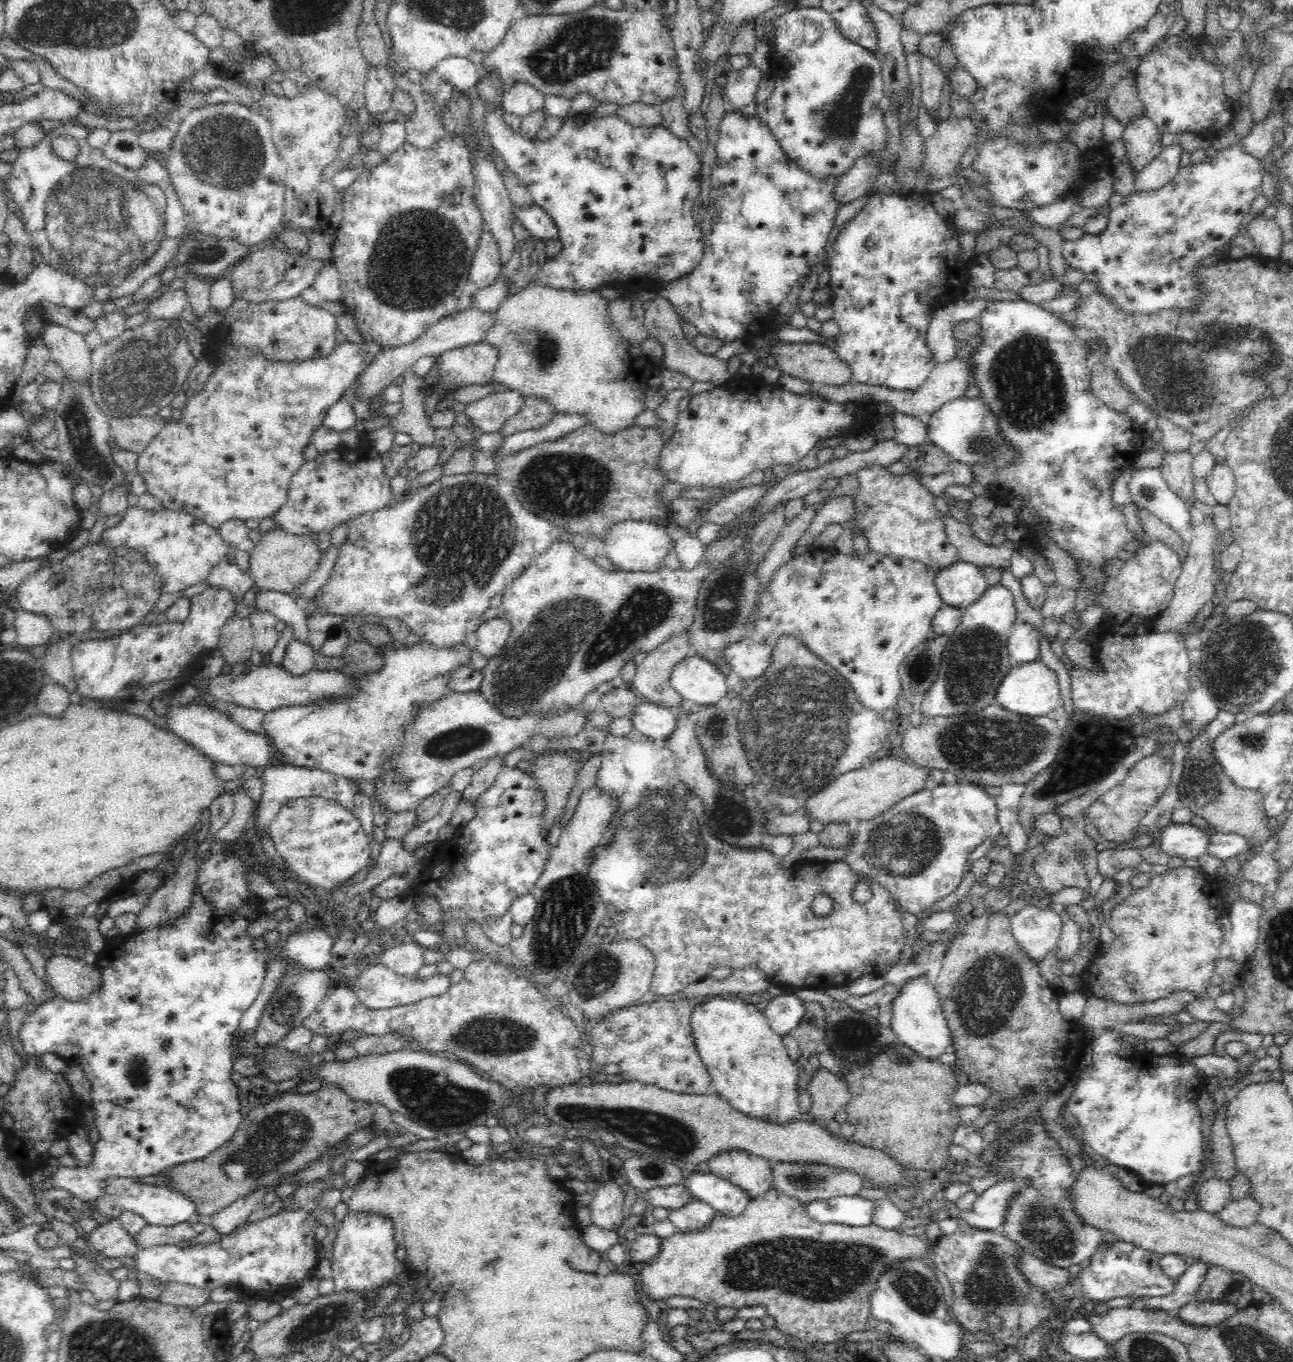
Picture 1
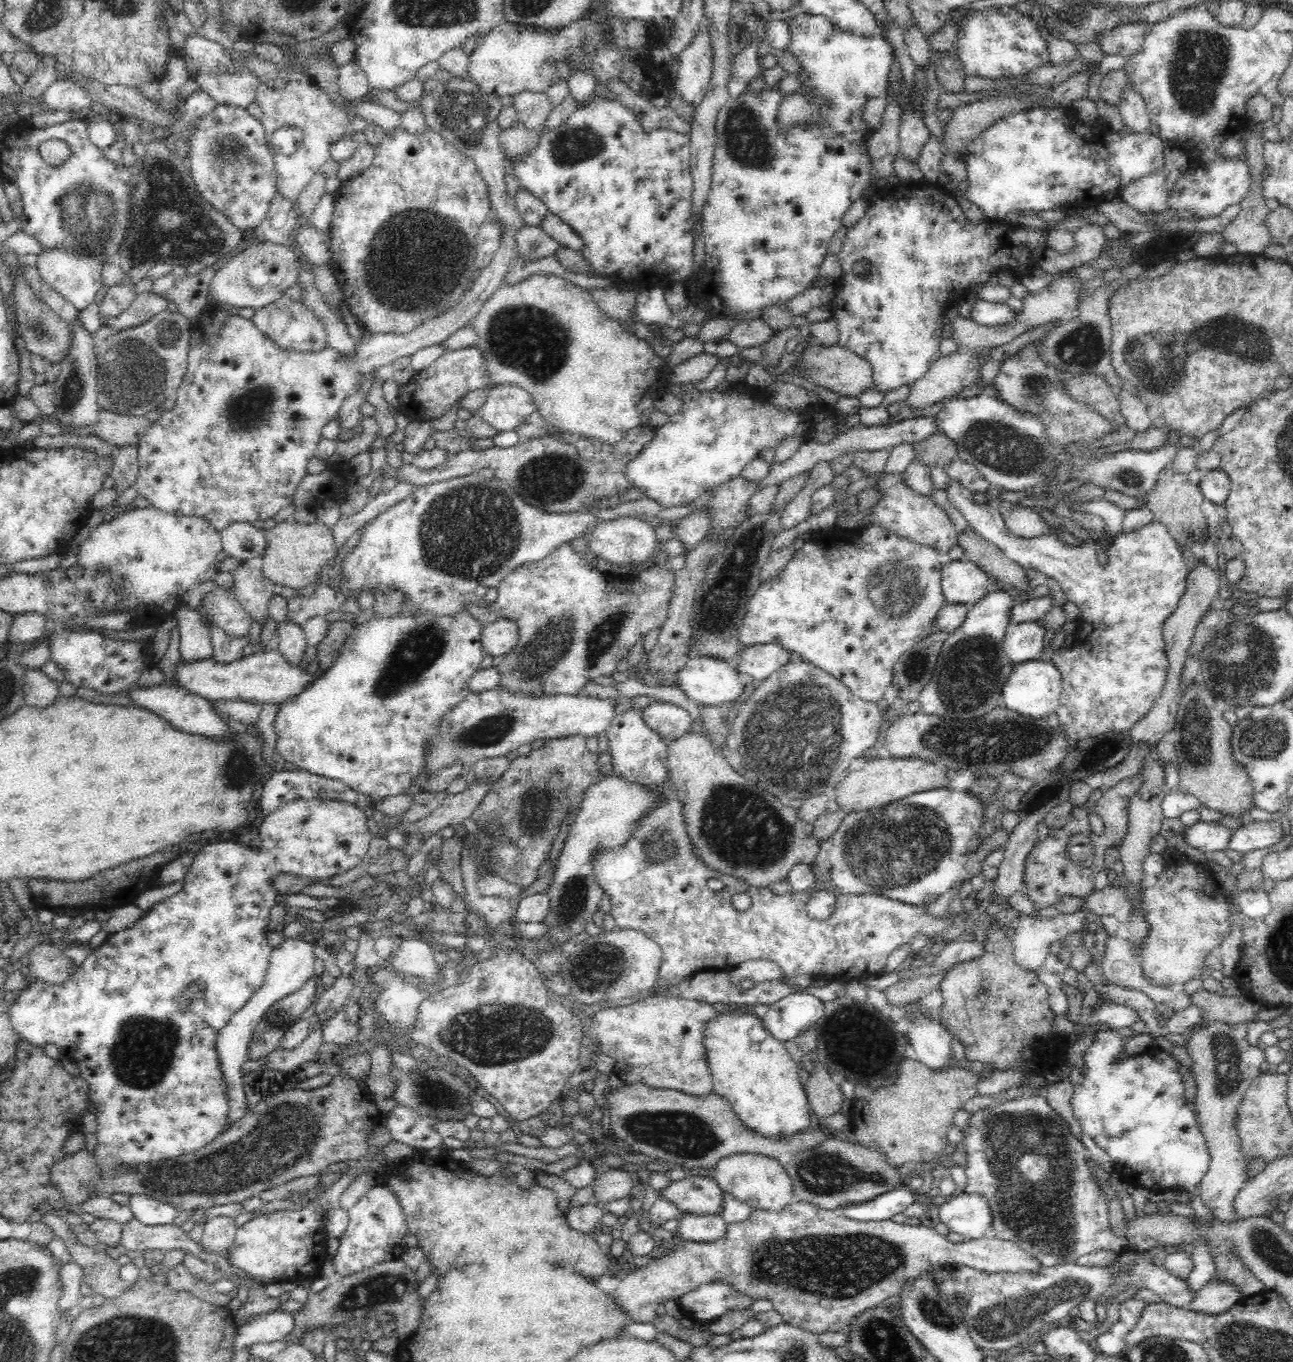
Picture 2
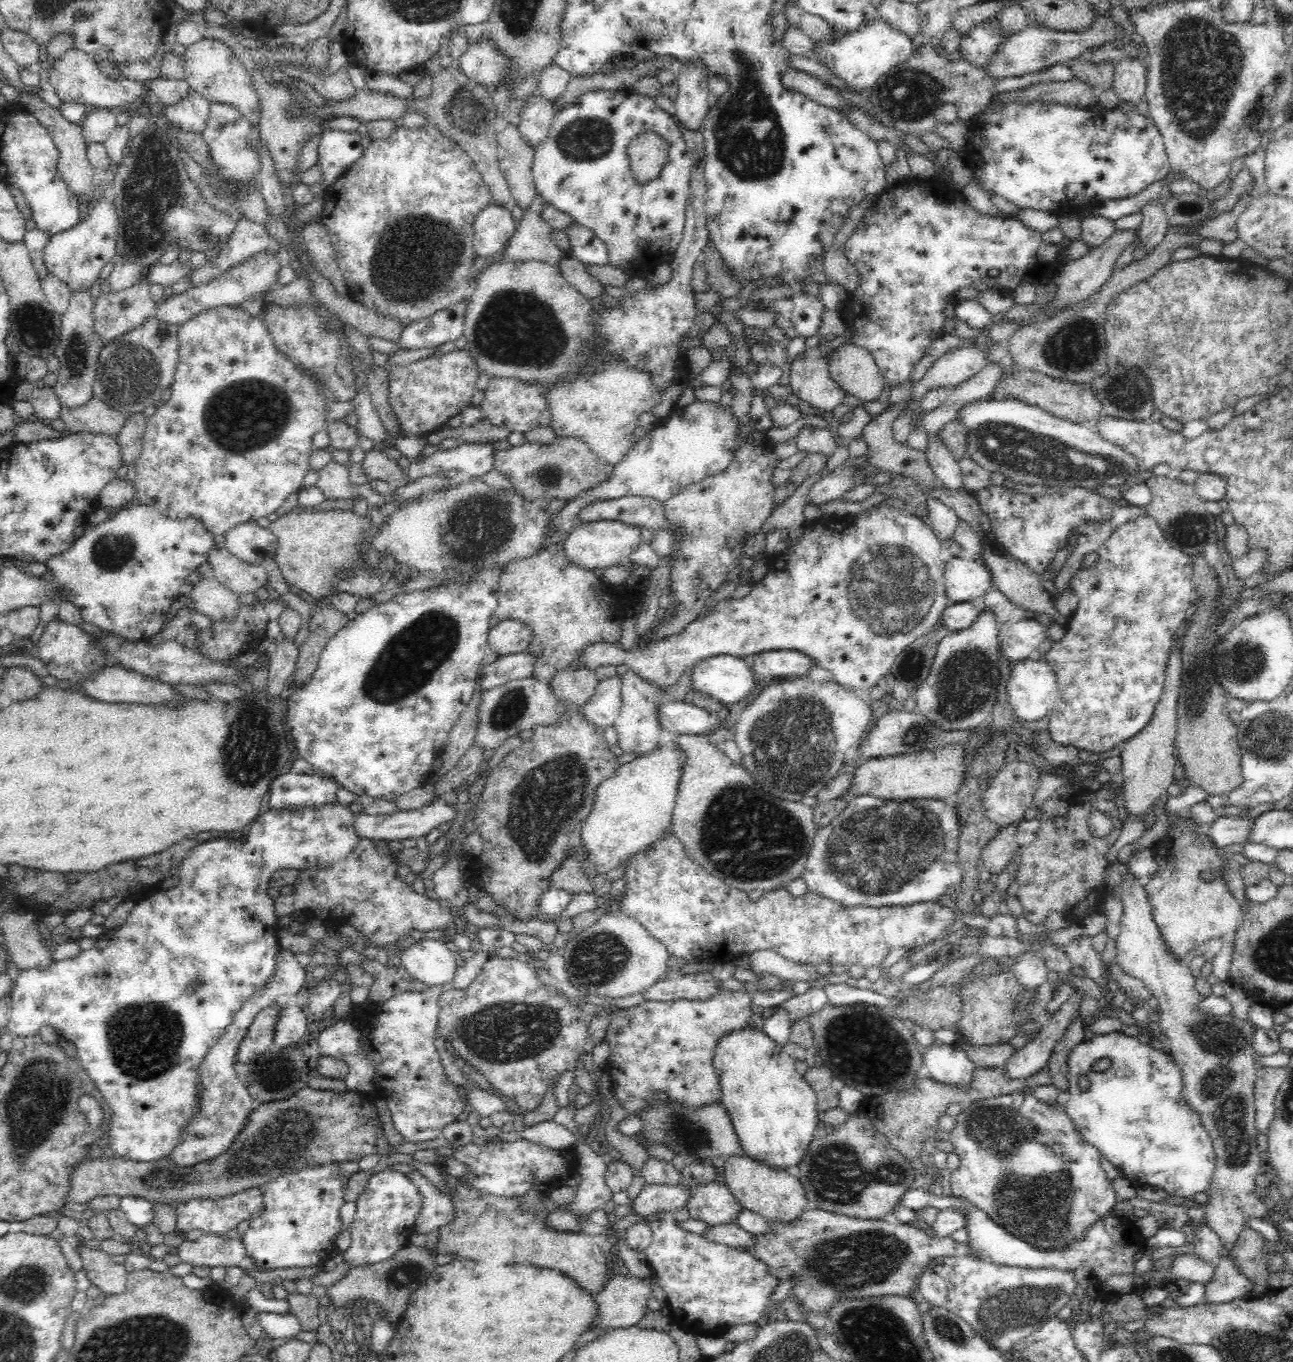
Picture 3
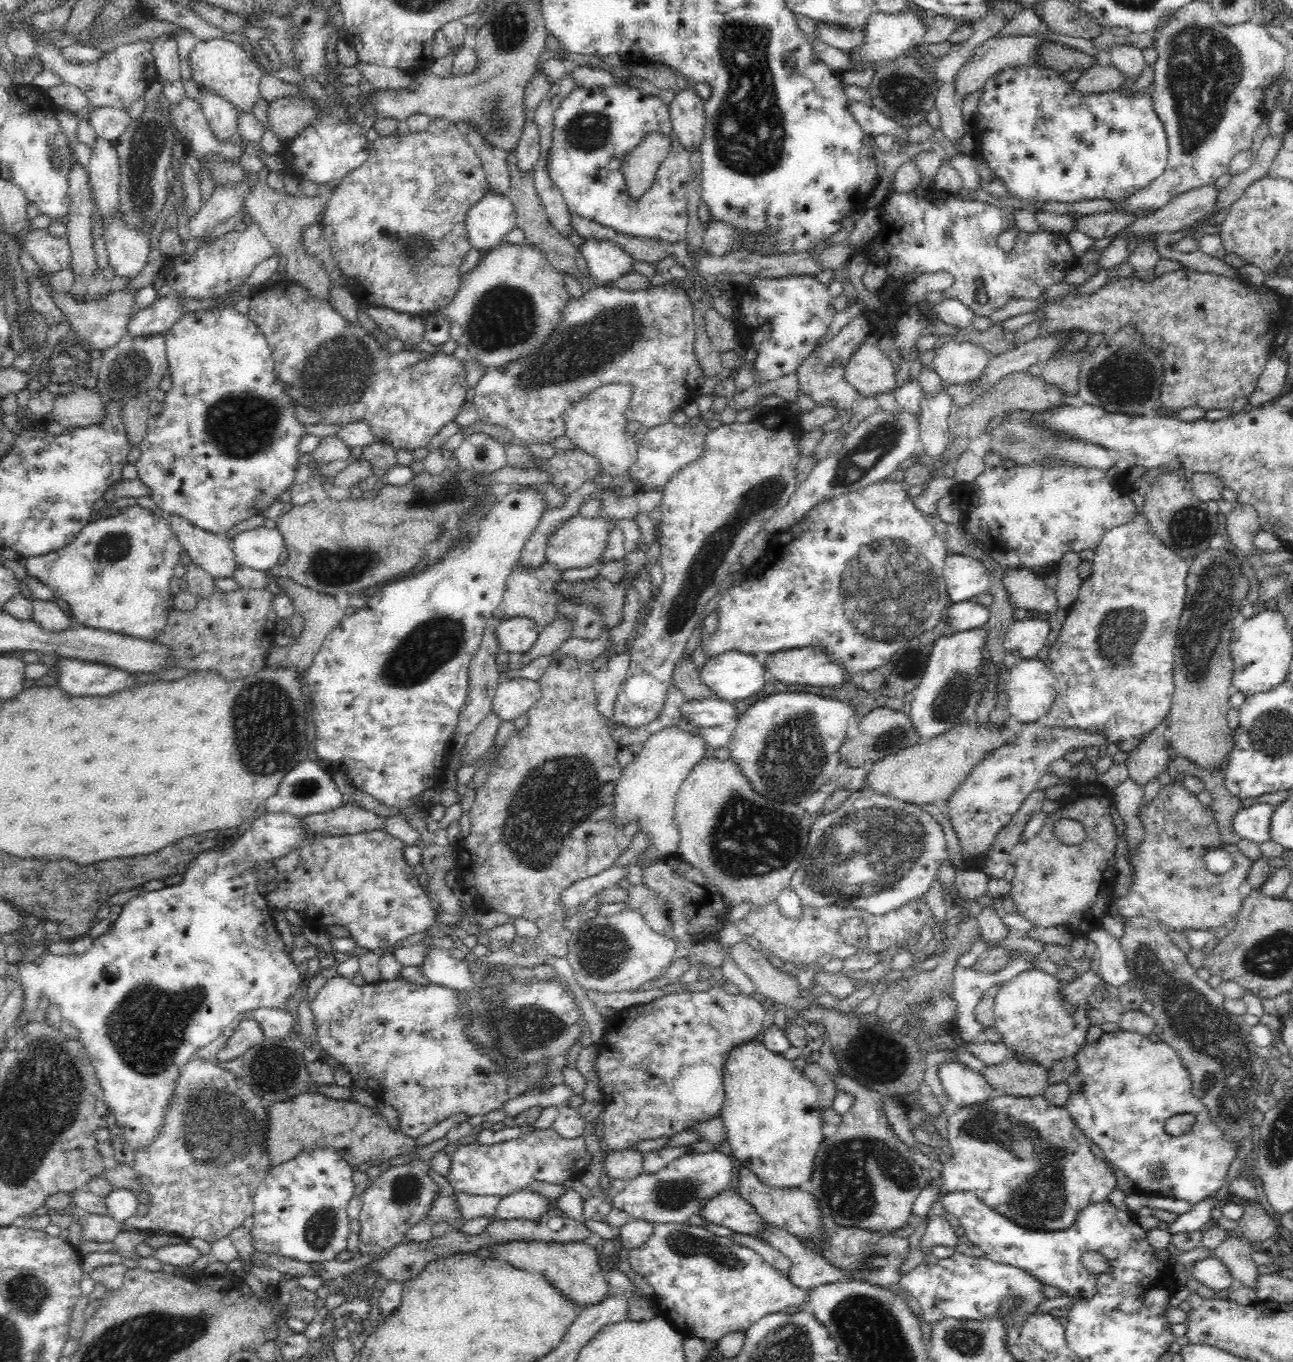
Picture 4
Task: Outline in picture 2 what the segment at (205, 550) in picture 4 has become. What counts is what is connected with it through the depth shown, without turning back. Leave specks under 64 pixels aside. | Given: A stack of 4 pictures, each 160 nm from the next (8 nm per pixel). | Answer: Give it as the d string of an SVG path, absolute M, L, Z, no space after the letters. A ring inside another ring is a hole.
M242 563L236 569L231 588L246 616L251 622L260 624L261 628L270 617L269 601L274 594L281 595L288 602L299 595L298 589L274 584L262 575L262 569L252 569Z

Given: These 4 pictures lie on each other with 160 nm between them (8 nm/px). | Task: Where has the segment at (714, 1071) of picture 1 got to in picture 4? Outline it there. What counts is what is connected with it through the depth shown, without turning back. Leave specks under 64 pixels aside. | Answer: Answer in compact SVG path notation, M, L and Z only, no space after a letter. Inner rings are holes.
M755 1038L734 1046L728 1052L723 1068L723 1088L725 1101L719 1115L728 1132L726 1150L738 1159L740 1164L750 1167L768 1186L805 1186L812 1174L812 1160L826 1135L822 1127L822 1107L819 1105L818 1089L803 1076L803 1070L794 1067L791 1060L772 1052L762 1041Z

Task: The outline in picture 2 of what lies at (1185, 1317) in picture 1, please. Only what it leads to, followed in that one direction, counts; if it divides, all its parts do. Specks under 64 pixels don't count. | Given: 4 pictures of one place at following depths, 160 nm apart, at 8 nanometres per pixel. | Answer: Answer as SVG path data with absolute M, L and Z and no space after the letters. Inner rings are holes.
M1212 1280L1208 1286L1198 1290L1186 1308L1197 1314L1218 1316L1226 1313L1243 1298L1236 1286Z

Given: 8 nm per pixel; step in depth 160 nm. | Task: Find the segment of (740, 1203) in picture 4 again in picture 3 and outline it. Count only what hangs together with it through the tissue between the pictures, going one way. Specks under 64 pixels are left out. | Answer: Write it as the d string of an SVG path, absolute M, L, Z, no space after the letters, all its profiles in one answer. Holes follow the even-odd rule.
M722 1182L690 1186L685 1207L694 1220L702 1220L706 1224L734 1223L738 1212L742 1210L742 1205Z

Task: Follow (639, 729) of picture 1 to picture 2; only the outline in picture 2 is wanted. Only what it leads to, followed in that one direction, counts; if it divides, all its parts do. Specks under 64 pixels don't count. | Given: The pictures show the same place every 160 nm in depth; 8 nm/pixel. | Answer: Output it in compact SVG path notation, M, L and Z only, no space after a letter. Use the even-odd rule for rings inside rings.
M652 701L640 710L640 717L660 738L673 741L695 727L688 712L680 706L663 701Z

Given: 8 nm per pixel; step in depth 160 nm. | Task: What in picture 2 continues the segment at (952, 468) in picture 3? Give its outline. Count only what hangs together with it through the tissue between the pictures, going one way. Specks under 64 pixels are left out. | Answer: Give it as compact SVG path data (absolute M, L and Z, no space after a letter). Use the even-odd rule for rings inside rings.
M951 481L947 496L964 515L968 526L984 540L995 544L1025 571L1038 570L1054 579L1062 587L1068 602L1076 604L1082 611L1078 630L1074 634L1074 646L1060 647L1051 660L1061 672L1061 697L1056 708L1061 724L1058 731L1063 730L1070 738L1080 740L1104 734L1108 730L1128 731L1138 720L1142 720L1165 689L1170 663L1161 633L1162 624L1176 610L1178 600L1186 590L1186 574L1189 570L1182 560L1179 544L1168 529L1160 521L1152 521L1140 530L1119 533L1107 552L1108 563L1101 565L1090 550L1090 544L1075 543L1075 546L1069 546L1050 534L1036 538L1022 538L1012 534L1006 528L1001 513L992 510L988 504L976 503L972 493L958 481Z

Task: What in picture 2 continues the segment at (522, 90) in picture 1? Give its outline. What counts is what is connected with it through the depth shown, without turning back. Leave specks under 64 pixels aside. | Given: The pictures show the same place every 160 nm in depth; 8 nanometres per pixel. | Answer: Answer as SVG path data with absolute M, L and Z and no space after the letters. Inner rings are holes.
M524 90L512 97L513 108L517 113L517 120L526 125L531 131L539 131L546 124L551 106L546 93Z

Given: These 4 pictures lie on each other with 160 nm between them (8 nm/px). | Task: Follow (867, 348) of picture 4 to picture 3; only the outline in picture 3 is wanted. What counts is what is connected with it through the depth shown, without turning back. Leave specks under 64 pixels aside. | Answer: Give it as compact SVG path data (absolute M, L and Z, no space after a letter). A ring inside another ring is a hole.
M845 342L827 353L831 380L848 396L869 404L885 397L886 385L874 358L864 349Z

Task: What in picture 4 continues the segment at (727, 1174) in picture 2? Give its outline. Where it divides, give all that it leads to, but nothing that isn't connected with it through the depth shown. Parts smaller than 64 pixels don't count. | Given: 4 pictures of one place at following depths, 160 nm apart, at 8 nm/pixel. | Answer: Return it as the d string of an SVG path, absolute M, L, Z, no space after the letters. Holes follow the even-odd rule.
M740 1164L738 1169L737 1187L735 1189L740 1196L750 1203L760 1218L765 1222L774 1224L787 1230L790 1234L797 1236L801 1241L806 1238L814 1237L816 1241L824 1240L824 1233L820 1229L822 1221L818 1217L818 1205L814 1197L809 1193L805 1186L794 1188L776 1188L768 1186L762 1182L754 1171L746 1165Z

